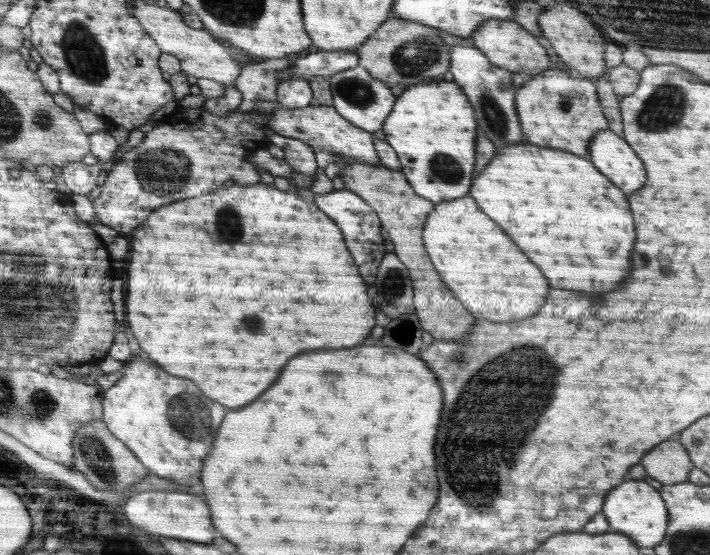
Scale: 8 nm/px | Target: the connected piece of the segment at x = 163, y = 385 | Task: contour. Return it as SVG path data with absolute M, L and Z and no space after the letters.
M140 356L129 359L123 374L120 380L106 392L103 420L106 421L110 431L128 445L152 473L182 486L199 487L202 482L201 471L204 467L204 459L211 452L216 430L226 416L224 406L206 398L192 380L172 376L162 366L154 362L146 362Z

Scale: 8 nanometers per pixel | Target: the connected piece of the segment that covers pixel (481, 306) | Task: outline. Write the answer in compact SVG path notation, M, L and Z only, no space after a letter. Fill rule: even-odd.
M470 194L435 205L423 228L432 264L440 268L440 276L448 280L448 288L464 300L471 315L492 322L512 322L534 316L548 296L548 280L536 264L510 240L502 228L492 222L472 200Z

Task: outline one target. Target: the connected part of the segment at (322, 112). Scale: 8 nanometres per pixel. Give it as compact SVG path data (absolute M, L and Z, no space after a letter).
M310 104L304 108L276 107L272 111L269 128L280 136L301 140L311 146L318 167L324 168L332 162L351 162L351 160L365 162L372 166L382 165L373 141L375 134L354 126L349 120L342 118L333 106L313 107Z

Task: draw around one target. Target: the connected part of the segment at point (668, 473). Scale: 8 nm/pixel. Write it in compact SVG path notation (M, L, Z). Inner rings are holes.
M674 435L660 444L654 452L644 456L642 464L648 476L664 485L678 484L688 481L693 465L690 462L688 451L680 444L679 435Z

